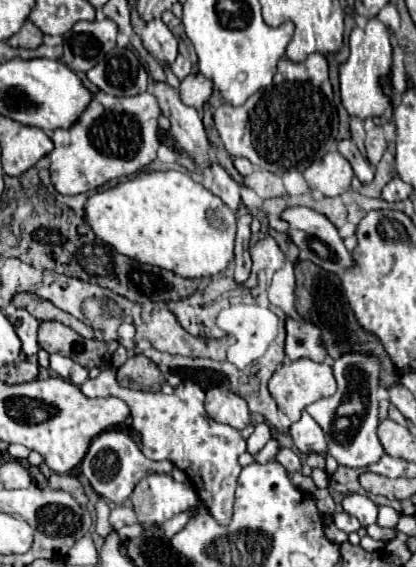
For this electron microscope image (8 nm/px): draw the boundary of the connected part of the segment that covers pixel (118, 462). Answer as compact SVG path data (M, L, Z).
M117 430L101 432L93 440L93 444L89 446L89 450L87 450L87 454L81 462L81 472L87 476L93 490L113 504L123 504L131 496L133 488L145 476L149 476L149 474L169 474L171 470L173 470L173 464L169 460L153 462L153 460L145 458L143 452L137 448L137 444L127 434L117 432Z

